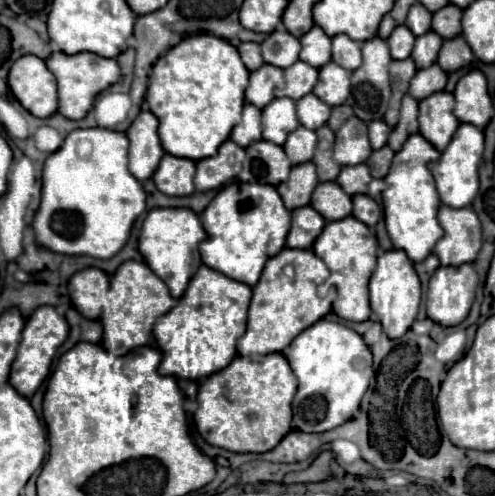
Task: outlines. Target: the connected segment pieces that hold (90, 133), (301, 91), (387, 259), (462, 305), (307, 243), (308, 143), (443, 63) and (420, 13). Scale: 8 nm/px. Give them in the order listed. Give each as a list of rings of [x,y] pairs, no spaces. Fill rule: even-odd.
[[[74,129],[64,145],[44,163],[42,201],[34,217],[34,233],[40,247],[62,255],[88,255],[94,259],[114,257],[130,237],[132,223],[146,209],[142,183],[128,171],[128,137],[110,129]]]
[[[296,61],[284,71],[284,87],[276,89],[276,97],[290,97],[302,99],[304,95],[312,93],[314,85],[318,83],[318,69],[306,65],[304,61]]]
[[[396,249],[382,253],[378,257],[378,265],[376,265],[376,269],[372,273],[372,279],[370,279],[372,321],[382,323],[384,333],[390,339],[400,339],[418,317],[420,297],[422,297],[420,279],[416,275],[414,265],[408,259],[408,255],[404,251],[396,251]]]
[[[472,265],[438,267],[428,283],[428,317],[442,327],[460,325],[470,313],[476,287],[478,273]]]
[[[310,205],[306,209],[294,209],[292,213],[292,229],[288,233],[286,245],[292,249],[312,249],[316,237],[324,229],[324,219],[318,211],[314,211]]]
[[[302,125],[294,133],[290,133],[290,137],[284,143],[284,151],[292,159],[292,165],[312,161],[314,149],[316,149],[316,133]]]
[[[462,35],[442,43],[442,49],[440,49],[440,55],[438,55],[438,65],[446,73],[452,73],[452,71],[458,71],[462,67],[468,67],[472,61],[474,61],[474,53],[466,45]]]
[[[416,3],[416,5],[410,7],[408,19],[406,19],[406,27],[408,27],[416,37],[420,37],[420,35],[424,35],[424,33],[430,31],[430,21],[432,21],[432,13],[430,13],[424,5]]]

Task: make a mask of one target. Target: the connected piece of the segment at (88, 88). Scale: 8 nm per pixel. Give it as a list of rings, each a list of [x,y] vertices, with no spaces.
[[[54,51],[50,61],[46,61],[46,65],[58,81],[58,99],[60,99],[58,113],[62,113],[68,119],[84,119],[96,95],[120,79],[120,67],[116,59],[106,59],[96,53],[64,55],[62,51]]]

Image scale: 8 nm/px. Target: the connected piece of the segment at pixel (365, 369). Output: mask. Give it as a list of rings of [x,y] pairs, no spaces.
[[[320,319],[316,325],[302,331],[282,355],[298,377],[292,421],[294,427],[304,433],[324,433],[352,419],[375,375],[372,353],[364,339],[350,327],[326,319]]]

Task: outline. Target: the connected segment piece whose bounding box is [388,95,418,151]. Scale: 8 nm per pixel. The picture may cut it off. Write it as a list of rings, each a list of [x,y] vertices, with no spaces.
[[[406,95],[402,99],[402,107],[400,107],[400,121],[388,137],[388,147],[394,151],[402,149],[404,141],[414,133],[418,133],[418,101],[414,101],[414,97]]]

